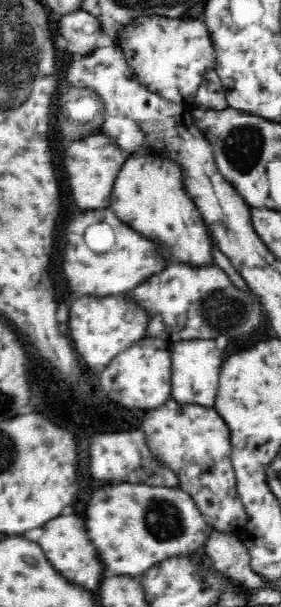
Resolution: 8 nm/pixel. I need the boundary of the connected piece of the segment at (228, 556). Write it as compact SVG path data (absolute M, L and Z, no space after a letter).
M213 530L204 546L216 569L244 582L245 589L264 585L261 577L250 571L250 554L242 535Z

